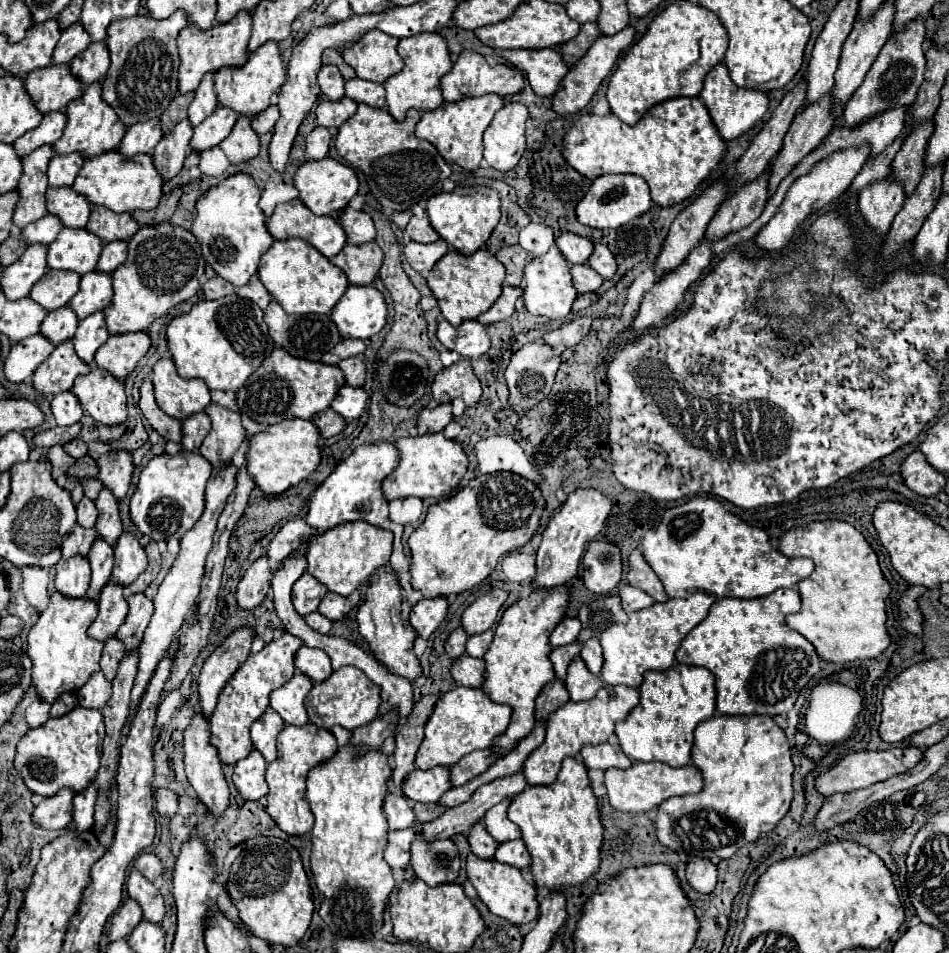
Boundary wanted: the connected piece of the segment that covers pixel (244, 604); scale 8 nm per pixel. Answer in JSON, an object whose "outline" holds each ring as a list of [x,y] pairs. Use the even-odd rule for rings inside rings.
{"outline":[[[261,556],[259,560],[255,560],[245,576],[241,578],[239,586],[237,586],[237,604],[243,610],[253,610],[257,608],[263,600],[265,594],[271,586],[271,570],[269,570],[269,560],[267,556]]]}

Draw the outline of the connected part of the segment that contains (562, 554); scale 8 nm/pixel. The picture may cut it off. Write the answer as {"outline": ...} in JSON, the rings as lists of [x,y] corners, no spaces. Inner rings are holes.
{"outline":[[[579,488],[571,492],[565,500],[565,504],[553,514],[549,520],[541,546],[537,550],[537,576],[535,576],[535,586],[539,588],[553,588],[561,586],[567,580],[571,580],[577,570],[579,562],[583,558],[585,546],[605,528],[609,516],[613,510],[613,500],[609,500],[603,492],[595,488]]]}

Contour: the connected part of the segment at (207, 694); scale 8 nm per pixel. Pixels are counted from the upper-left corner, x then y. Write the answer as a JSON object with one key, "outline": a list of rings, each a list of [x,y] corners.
{"outline":[[[249,628],[235,630],[203,664],[199,674],[199,712],[205,720],[217,706],[219,694],[223,692],[227,680],[237,672],[237,668],[247,660],[253,642],[253,632]]]}

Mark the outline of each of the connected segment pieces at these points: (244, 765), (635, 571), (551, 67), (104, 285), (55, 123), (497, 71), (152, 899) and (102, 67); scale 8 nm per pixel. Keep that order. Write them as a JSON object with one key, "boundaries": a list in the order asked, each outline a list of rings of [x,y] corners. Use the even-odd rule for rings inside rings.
{"boundaries":[[[[253,750],[247,758],[235,764],[233,784],[245,800],[259,800],[267,796],[265,770],[267,770],[267,762],[259,750]]],[[[635,550],[629,556],[629,574],[627,574],[627,582],[643,592],[647,592],[655,602],[665,602],[669,600],[667,592],[663,590],[661,580],[655,576],[655,572],[651,570],[651,566],[645,562],[641,550]]],[[[555,48],[501,50],[501,56],[527,74],[537,96],[551,98],[559,90],[563,76],[569,72],[569,66],[563,64],[563,56],[559,56],[559,50]]],[[[87,272],[87,276],[81,276],[81,288],[75,298],[71,298],[69,306],[75,310],[79,320],[87,318],[93,312],[103,310],[113,296],[111,288],[111,276],[103,276],[103,272]]],[[[49,112],[43,116],[39,128],[25,132],[23,138],[15,140],[15,150],[19,152],[19,156],[27,156],[33,150],[37,150],[43,144],[53,144],[55,140],[59,140],[59,136],[63,136],[63,128],[67,124],[67,114],[65,112]]],[[[465,50],[459,54],[457,62],[453,64],[453,68],[441,78],[441,90],[447,102],[455,102],[467,96],[481,96],[481,94],[489,94],[495,92],[499,96],[509,96],[509,94],[517,94],[523,90],[523,74],[507,64],[487,64],[485,56],[481,56],[479,52],[473,50]]],[[[131,870],[129,882],[127,882],[127,892],[131,898],[135,898],[141,908],[143,908],[143,918],[151,922],[161,922],[165,916],[165,900],[159,888],[141,876],[139,870]]],[[[93,42],[71,62],[71,72],[85,84],[103,80],[109,68],[109,52],[105,42]]]]}

